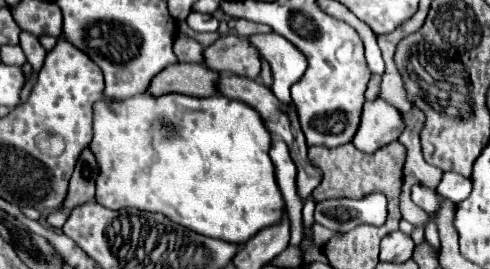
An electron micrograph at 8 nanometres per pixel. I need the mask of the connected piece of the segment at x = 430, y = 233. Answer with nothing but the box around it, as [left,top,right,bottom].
[425,220,440,252]

